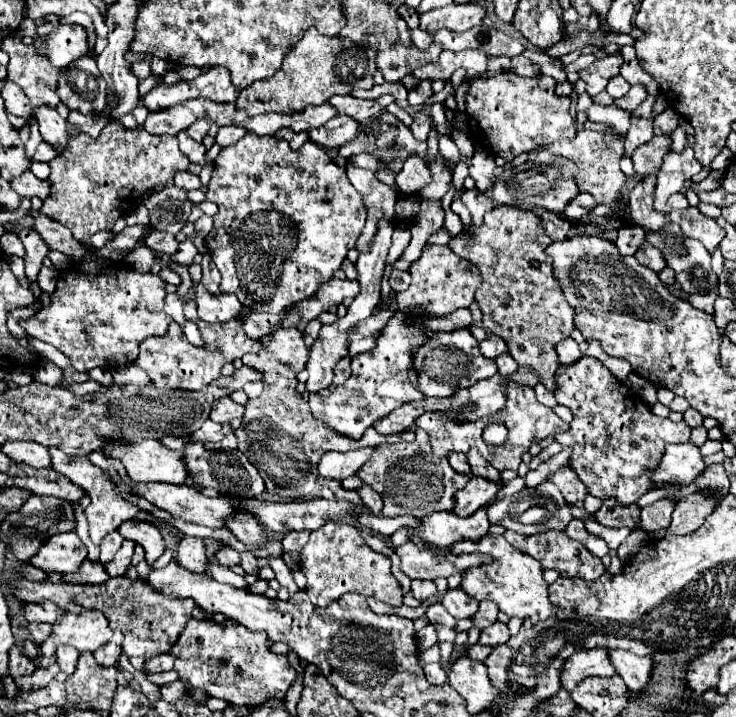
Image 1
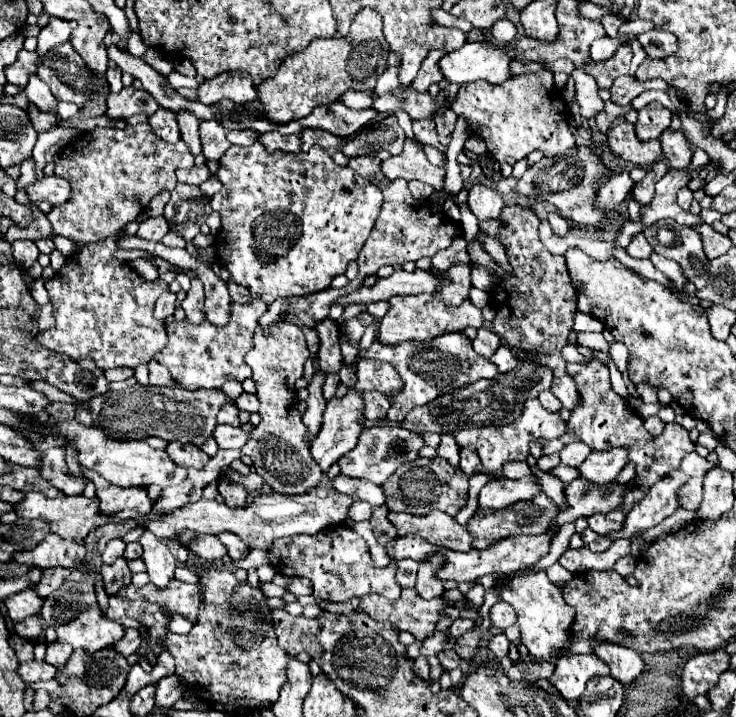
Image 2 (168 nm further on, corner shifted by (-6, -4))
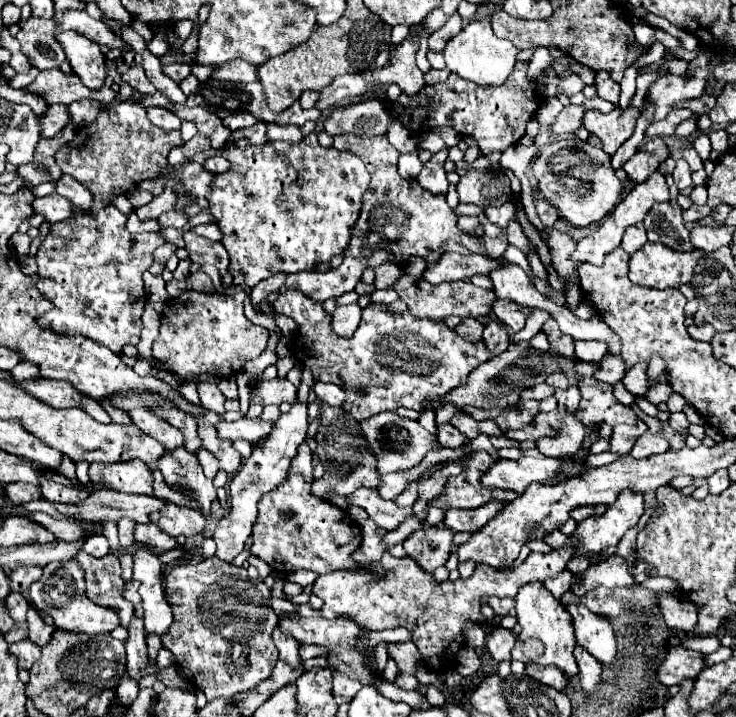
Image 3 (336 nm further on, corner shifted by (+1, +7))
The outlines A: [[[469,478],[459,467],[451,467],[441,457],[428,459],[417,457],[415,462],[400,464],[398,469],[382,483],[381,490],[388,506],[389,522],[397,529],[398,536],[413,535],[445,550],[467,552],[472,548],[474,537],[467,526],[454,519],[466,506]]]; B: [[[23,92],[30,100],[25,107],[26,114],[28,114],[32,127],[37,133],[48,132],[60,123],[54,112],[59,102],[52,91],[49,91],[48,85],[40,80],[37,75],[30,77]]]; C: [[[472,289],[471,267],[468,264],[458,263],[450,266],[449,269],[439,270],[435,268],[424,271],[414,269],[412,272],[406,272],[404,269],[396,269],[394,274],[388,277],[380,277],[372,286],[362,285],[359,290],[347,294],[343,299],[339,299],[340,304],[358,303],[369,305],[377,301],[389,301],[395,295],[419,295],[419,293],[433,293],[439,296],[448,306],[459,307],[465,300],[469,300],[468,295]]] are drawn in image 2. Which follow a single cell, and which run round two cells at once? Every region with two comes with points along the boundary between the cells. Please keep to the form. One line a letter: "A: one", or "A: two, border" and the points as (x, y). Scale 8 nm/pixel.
A: two, border (389, 512), (410, 512), (420, 515), (433, 509), (438, 509), (453, 517)
B: two, border (30, 102), (41, 112), (53, 112)
C: two, border (429, 271), (438, 278), (438, 284), (433, 292)

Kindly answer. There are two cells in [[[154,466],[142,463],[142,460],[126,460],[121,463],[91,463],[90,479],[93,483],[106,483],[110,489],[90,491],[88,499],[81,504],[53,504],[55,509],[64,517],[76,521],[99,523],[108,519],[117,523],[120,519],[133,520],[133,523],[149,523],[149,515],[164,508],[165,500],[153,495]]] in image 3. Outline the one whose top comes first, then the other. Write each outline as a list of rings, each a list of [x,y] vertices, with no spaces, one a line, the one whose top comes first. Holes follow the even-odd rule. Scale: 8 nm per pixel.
[[[142,460],[121,463],[91,463],[90,479],[93,483],[106,483],[110,489],[135,495],[152,496],[154,466]]]
[[[112,489],[90,491],[88,499],[81,504],[53,504],[64,517],[76,521],[99,523],[108,519],[117,523],[120,519],[133,520],[133,523],[149,523],[149,515],[164,508],[165,500],[154,495],[135,495],[116,492]]]

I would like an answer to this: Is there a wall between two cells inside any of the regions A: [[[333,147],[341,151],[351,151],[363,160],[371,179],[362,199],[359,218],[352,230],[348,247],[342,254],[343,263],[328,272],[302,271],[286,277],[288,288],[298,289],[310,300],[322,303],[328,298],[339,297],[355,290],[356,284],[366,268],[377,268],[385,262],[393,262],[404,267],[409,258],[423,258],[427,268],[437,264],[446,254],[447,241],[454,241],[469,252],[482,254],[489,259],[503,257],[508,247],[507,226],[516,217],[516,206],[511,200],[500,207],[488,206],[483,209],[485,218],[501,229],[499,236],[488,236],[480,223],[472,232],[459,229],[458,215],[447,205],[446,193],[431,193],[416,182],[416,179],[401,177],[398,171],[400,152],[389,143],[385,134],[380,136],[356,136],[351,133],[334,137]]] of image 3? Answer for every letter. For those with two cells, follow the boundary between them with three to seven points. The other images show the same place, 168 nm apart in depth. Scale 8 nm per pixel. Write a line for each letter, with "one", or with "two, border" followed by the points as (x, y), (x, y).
A: one

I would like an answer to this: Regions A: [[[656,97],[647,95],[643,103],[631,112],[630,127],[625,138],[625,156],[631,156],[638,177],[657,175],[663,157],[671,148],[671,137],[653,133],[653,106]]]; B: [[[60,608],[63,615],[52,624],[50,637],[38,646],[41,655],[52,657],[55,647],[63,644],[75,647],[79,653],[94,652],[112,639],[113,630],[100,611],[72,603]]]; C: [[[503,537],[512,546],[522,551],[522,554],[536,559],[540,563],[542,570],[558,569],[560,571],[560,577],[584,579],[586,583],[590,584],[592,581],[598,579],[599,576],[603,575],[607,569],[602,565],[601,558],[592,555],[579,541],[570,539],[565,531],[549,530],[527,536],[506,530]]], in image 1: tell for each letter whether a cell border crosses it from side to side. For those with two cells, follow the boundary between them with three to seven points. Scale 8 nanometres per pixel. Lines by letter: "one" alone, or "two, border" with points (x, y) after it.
A: two, border (654, 136), (637, 146), (631, 155)
B: one
C: one

